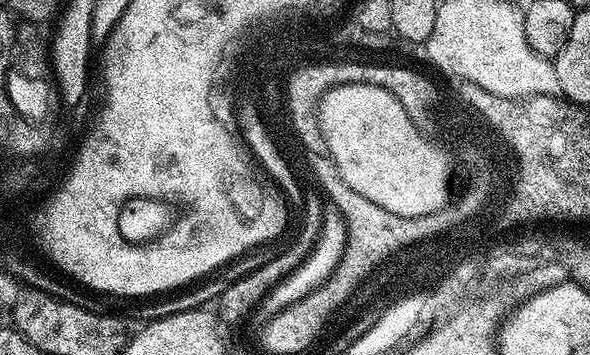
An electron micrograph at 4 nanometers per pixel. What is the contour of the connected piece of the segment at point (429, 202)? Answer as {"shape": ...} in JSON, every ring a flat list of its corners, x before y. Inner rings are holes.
{"shape":[[368,84,337,86,323,93,319,110,327,131,329,151,335,152,337,167,343,169,345,182,357,194,405,218,441,210,438,180,442,165,438,155,425,150,419,140,420,129,389,90]]}

